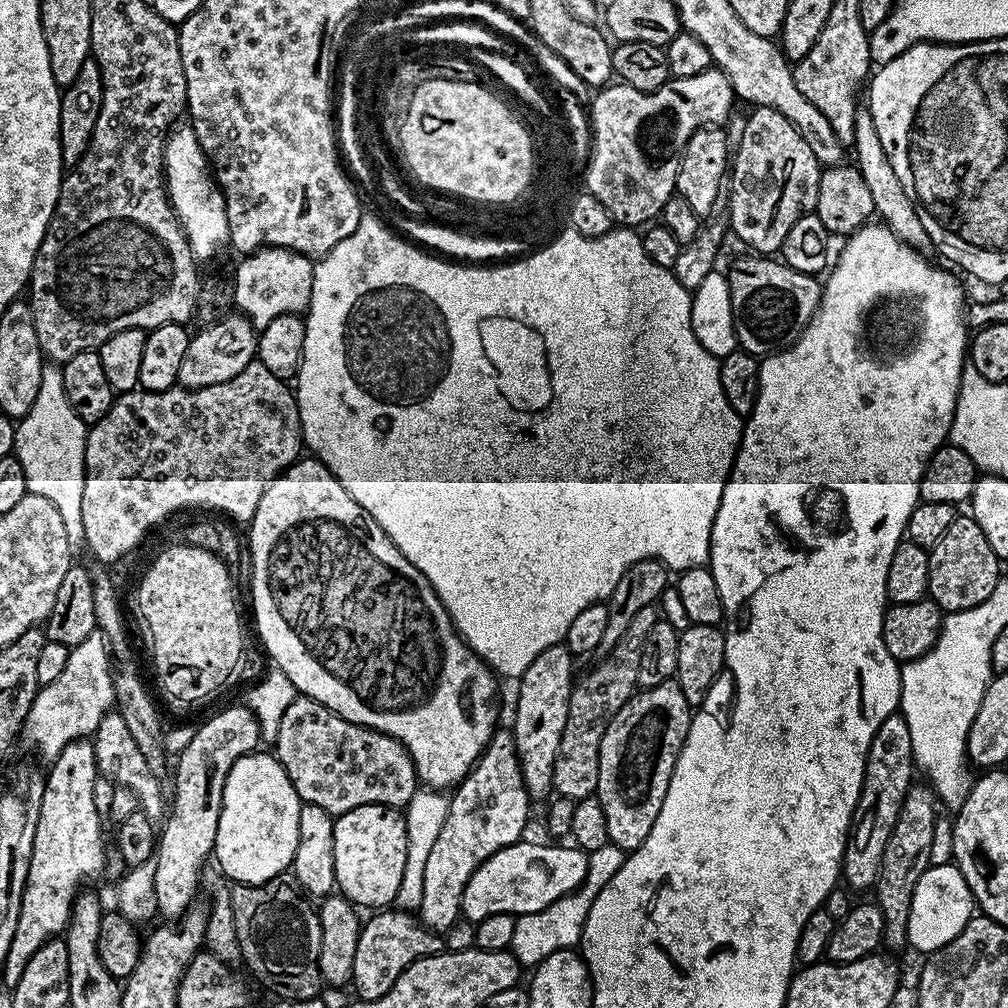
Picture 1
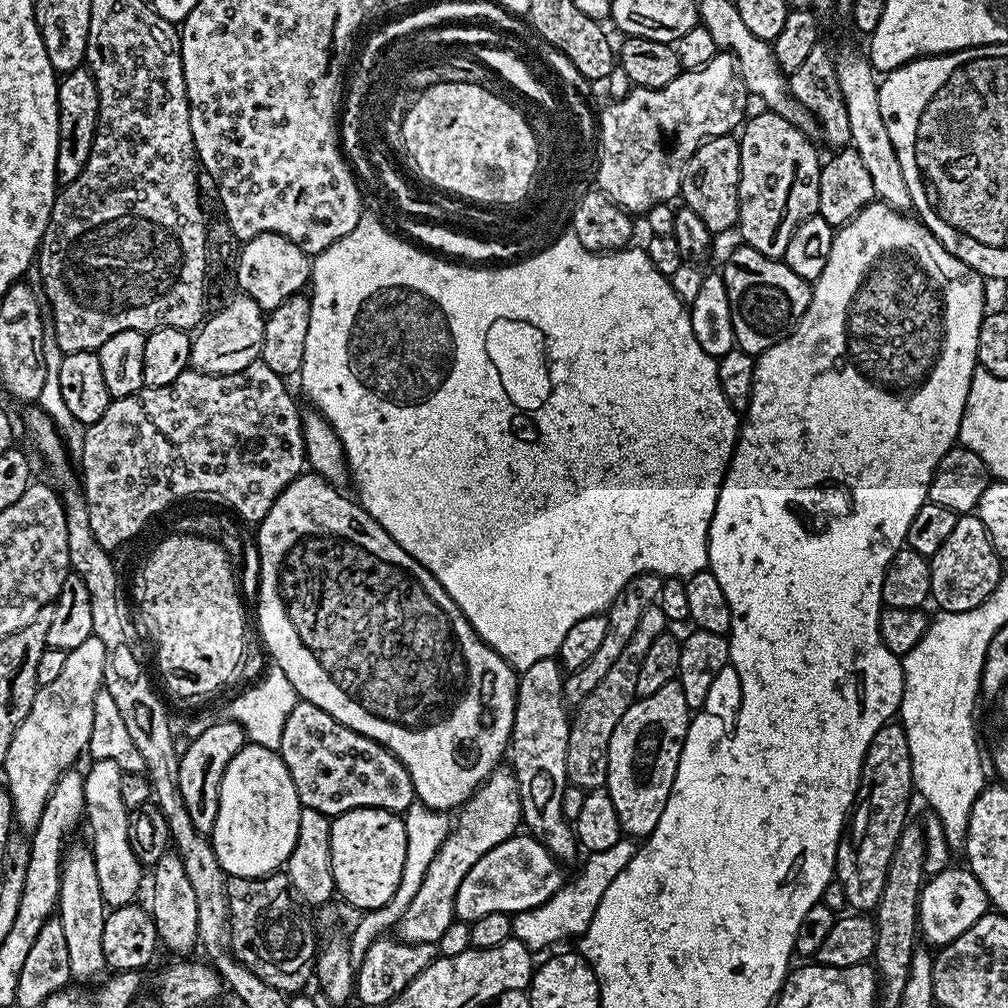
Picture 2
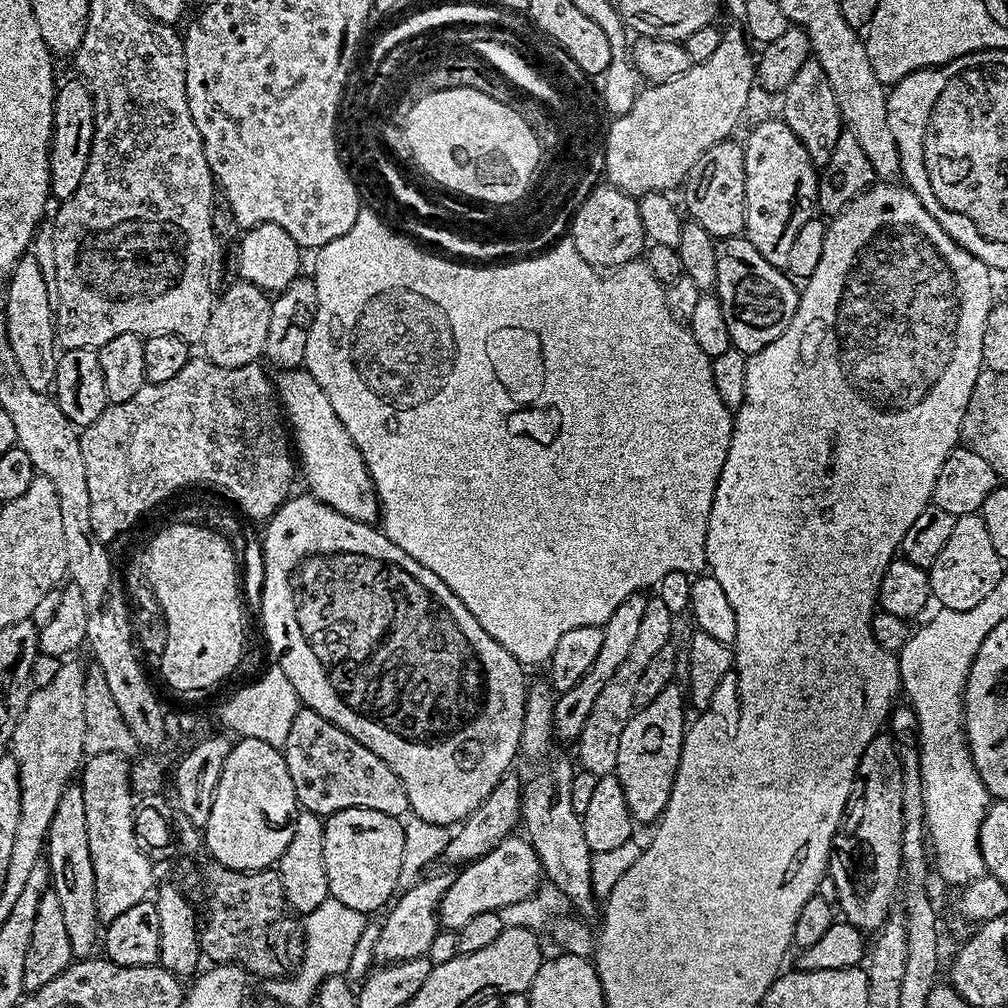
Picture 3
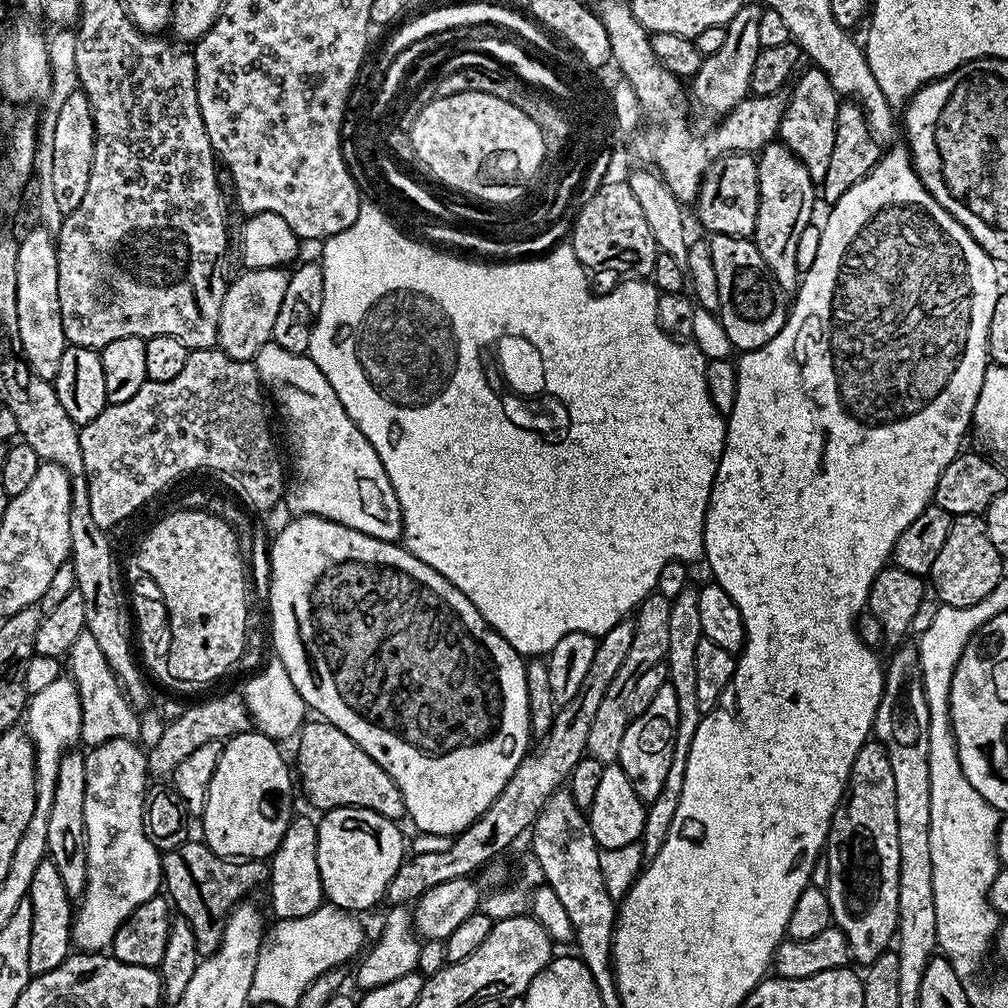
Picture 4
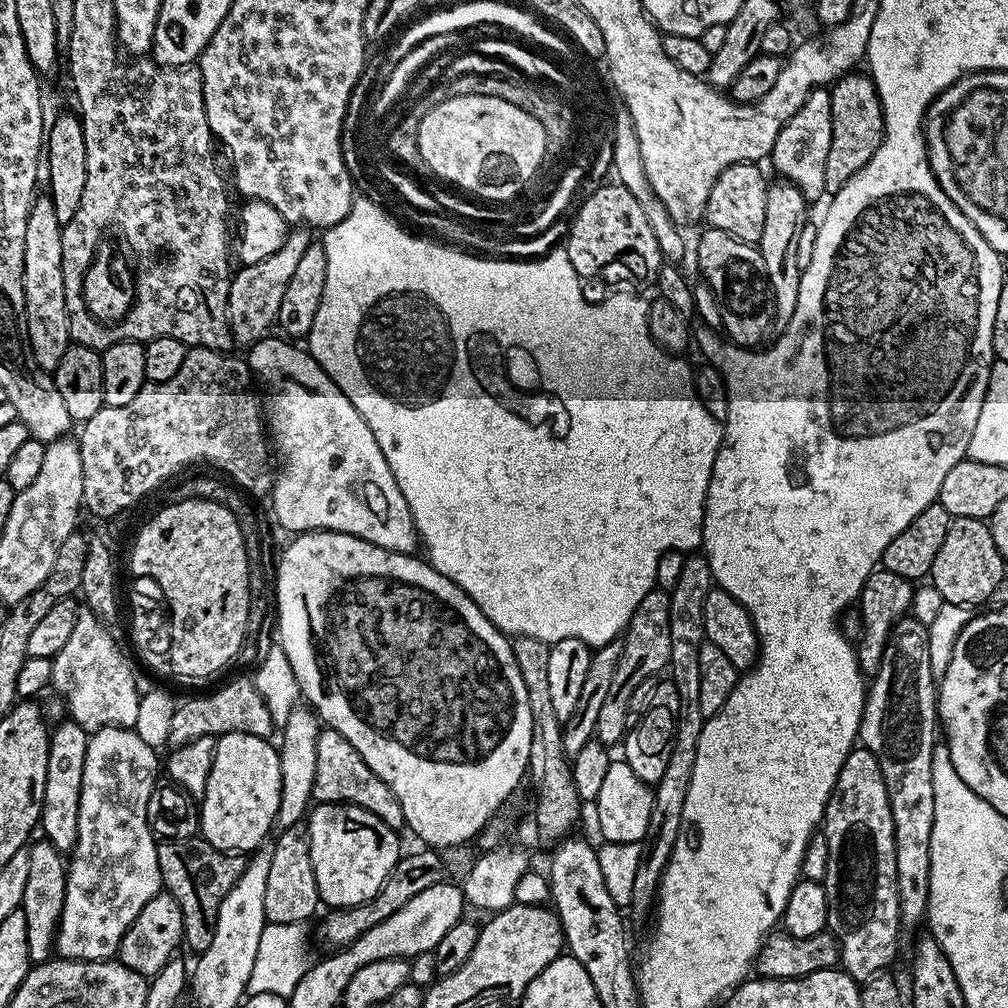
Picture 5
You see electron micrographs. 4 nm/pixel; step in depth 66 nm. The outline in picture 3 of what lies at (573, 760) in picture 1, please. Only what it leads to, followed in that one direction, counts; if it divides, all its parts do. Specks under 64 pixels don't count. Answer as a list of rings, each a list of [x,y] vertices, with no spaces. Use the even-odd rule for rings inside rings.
[[[649,598],[646,602],[646,615],[642,617],[642,626],[636,635],[634,646],[626,662],[614,670],[614,678],[606,682],[606,687],[598,693],[594,706],[590,706],[590,715],[582,726],[582,734],[575,740],[575,759],[580,759],[579,767],[596,777],[610,776],[616,771],[618,762],[618,742],[622,738],[622,730],[626,730],[626,722],[634,711],[634,686],[638,686],[638,678],[642,678],[642,670],[650,663],[650,658],[662,650],[672,639],[672,620],[674,613],[666,610],[659,598]]]

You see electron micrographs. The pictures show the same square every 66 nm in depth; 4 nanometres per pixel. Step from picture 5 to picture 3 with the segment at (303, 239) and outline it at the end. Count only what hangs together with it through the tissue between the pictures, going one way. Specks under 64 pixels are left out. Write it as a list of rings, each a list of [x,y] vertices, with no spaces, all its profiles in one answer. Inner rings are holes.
[[[240,280],[219,293],[210,314],[210,326],[202,341],[203,355],[218,366],[246,366],[265,355],[266,334],[270,330],[272,300],[264,289]]]

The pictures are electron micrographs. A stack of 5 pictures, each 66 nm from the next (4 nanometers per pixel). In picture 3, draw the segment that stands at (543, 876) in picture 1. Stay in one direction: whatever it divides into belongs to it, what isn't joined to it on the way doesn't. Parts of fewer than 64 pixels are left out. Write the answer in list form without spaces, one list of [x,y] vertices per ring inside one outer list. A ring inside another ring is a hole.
[[[513,834],[503,840],[494,850],[465,864],[442,894],[438,909],[438,924],[441,929],[458,930],[477,914],[498,912],[511,903],[522,902],[533,896],[542,883],[542,869],[538,854],[527,839]]]

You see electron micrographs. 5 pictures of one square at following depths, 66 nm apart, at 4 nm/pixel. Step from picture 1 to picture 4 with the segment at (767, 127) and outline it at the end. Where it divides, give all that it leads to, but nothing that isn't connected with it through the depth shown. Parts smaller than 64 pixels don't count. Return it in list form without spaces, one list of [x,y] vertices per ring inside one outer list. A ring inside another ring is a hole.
[[[773,142],[761,148],[756,165],[758,166],[758,220],[751,239],[756,245],[758,254],[762,254],[762,262],[766,262],[778,286],[783,288],[785,293],[792,294],[795,293],[802,276],[796,268],[798,266],[798,238],[802,238],[802,230],[806,230],[806,226],[813,223],[812,203],[818,200],[818,188],[810,178],[804,163],[785,144]]]

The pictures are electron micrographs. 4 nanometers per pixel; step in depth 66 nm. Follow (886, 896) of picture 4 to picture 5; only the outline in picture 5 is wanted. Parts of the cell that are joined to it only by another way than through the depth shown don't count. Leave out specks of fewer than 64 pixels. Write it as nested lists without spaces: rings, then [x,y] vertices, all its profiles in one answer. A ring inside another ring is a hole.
[[[863,746],[853,748],[842,762],[836,789],[824,807],[822,833],[829,846],[829,861],[823,878],[828,899],[828,928],[840,942],[840,964],[853,980],[863,982],[883,973],[896,956],[896,947],[902,937],[900,899],[896,889],[896,847],[894,846],[894,818],[882,778],[882,766],[876,755]]]

